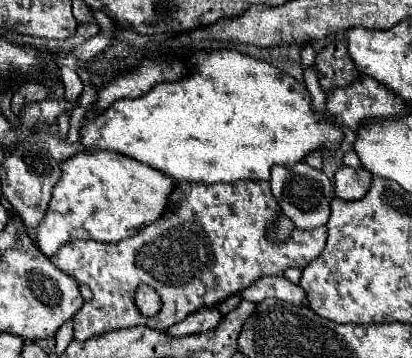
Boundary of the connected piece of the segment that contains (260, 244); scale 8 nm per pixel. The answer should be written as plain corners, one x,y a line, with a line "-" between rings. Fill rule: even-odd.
262,180
212,186
180,182
170,194
164,214
132,238
114,244
72,240
60,246
50,258
52,264
76,282
88,284
94,294
72,318
74,338
88,340
90,336
130,326
166,330
200,308
216,306
224,298
240,294
260,276
282,274
286,268
306,268
324,250
326,228
296,228
288,242
270,244
266,230
278,210
270,184
-
140,284
156,288
162,300
156,316
144,316
136,308
134,296

